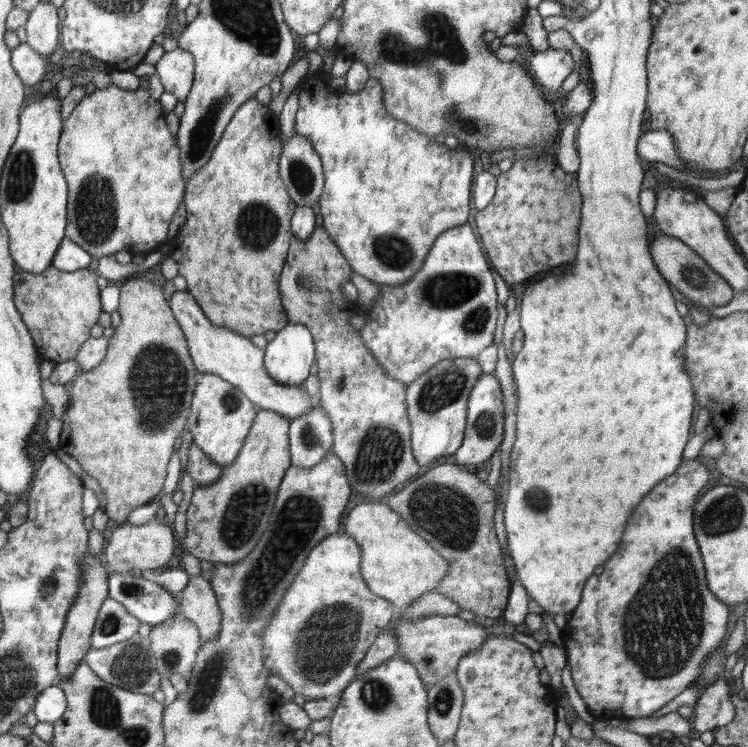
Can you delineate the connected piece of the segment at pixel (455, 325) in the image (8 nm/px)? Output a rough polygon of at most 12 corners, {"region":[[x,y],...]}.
{"region":[[466,222],[401,286],[380,285],[359,333],[408,385],[477,358],[498,316]]}

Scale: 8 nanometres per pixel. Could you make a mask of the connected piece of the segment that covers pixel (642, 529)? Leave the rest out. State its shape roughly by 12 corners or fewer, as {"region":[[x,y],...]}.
{"region":[[683,458],[560,632],[596,719],[648,718],[730,634]]}

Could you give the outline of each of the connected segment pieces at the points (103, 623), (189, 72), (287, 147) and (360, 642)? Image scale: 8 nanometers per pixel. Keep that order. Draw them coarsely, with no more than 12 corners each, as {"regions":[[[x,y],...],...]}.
{"regions":[[[107,596],[97,614],[91,649],[133,638],[140,624]],[[175,46],[155,68],[165,91],[185,102],[195,60]],[[303,134],[280,136],[278,172],[295,207],[324,188],[320,156]],[[346,533],[308,554],[262,662],[337,700],[395,606]]]}

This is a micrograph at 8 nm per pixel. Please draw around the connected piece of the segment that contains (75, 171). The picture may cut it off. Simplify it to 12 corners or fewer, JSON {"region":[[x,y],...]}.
{"region":[[149,90],[63,122],[65,237],[92,257],[169,242],[185,193]]}

